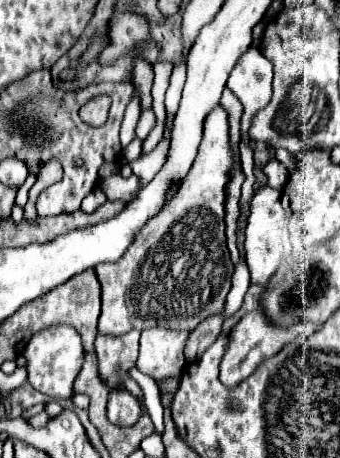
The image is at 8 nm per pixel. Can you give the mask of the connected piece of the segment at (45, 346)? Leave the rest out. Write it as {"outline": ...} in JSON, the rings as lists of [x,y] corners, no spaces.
{"outline":[[[54,326],[50,330],[38,332],[30,342],[26,344],[26,350],[22,352],[26,358],[26,368],[28,368],[28,382],[48,394],[50,398],[70,398],[72,396],[72,382],[76,374],[80,372],[82,358],[84,358],[84,348],[80,344],[80,336],[74,328],[70,326]]]}

